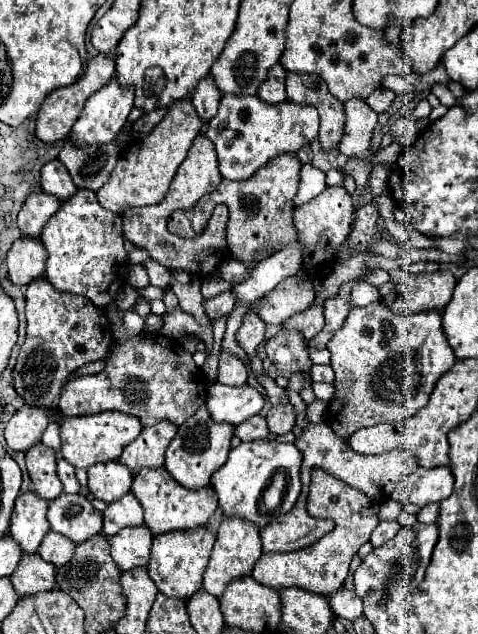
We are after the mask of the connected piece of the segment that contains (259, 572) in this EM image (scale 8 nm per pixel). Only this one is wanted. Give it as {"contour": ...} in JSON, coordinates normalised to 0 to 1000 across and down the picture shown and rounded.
{"contour":[[[661,740],[653,749],[649,781],[644,781],[644,809],[657,815],[686,815],[703,825],[699,838],[678,844],[657,860],[615,869],[615,872],[548,872],[536,885],[527,910],[577,932],[594,926],[640,929],[678,942],[690,942],[703,929],[711,929],[728,910],[728,894],[749,866],[774,850],[774,841],[791,828],[791,793],[778,793],[766,781],[736,768],[720,768],[707,756],[695,756],[682,743]]]}

